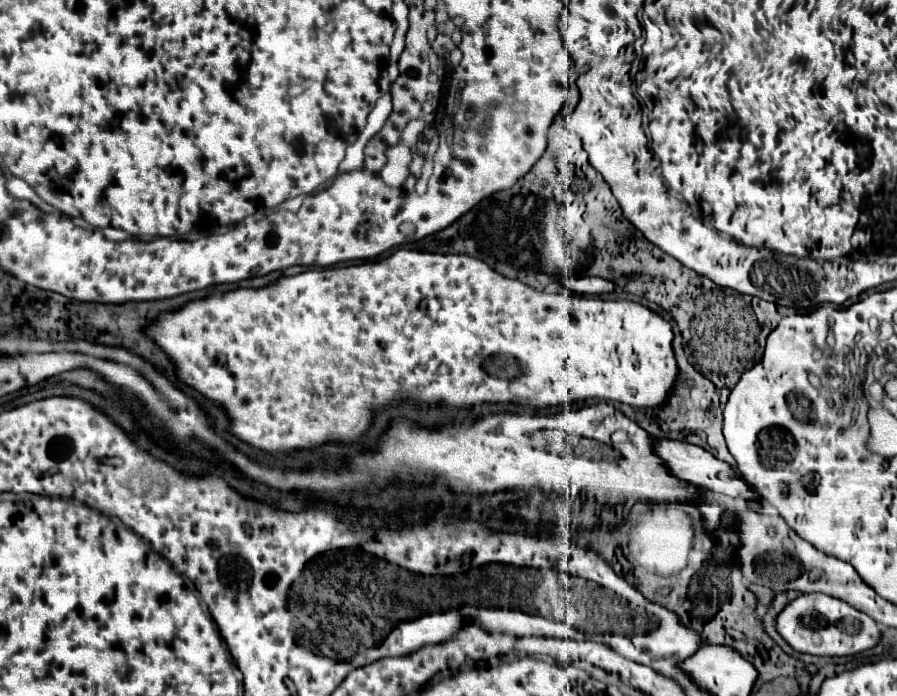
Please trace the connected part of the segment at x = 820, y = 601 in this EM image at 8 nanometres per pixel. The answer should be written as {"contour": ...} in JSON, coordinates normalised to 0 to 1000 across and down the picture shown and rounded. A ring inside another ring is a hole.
{"contour":[[[893,853],[866,882],[866,908],[889,937],[911,943],[949,943],[978,925],[980,899],[967,882],[920,853]]]}

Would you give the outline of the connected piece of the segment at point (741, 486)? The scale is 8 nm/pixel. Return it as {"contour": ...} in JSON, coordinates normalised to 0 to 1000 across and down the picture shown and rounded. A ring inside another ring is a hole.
{"contour":[[[730,632],[730,638],[732,638],[730,649],[741,661],[744,672],[750,678],[750,684],[755,684],[764,693],[770,693],[777,701],[802,707],[802,710],[808,710],[808,713],[815,713],[815,716],[828,716],[831,721],[848,718],[844,704],[839,704],[839,698],[835,698],[810,664],[797,658],[795,652],[790,652],[781,641],[773,641],[773,638],[757,635],[757,632]]]}

